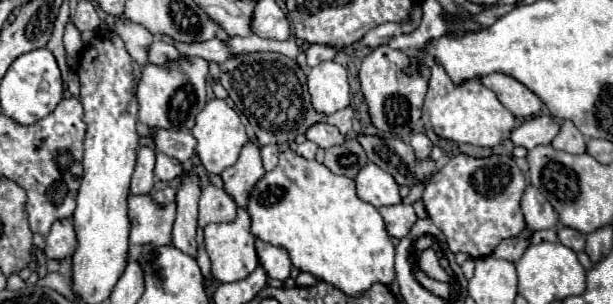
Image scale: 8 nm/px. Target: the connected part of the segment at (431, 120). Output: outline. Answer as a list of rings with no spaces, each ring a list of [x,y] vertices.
[[[433,63],[429,77],[429,91],[423,105],[427,125],[443,139],[457,143],[471,143],[481,147],[493,147],[499,141],[509,137],[509,131],[515,127],[513,113],[497,99],[497,95],[483,87],[479,79],[467,79],[463,83],[453,83],[445,73],[443,65]]]

